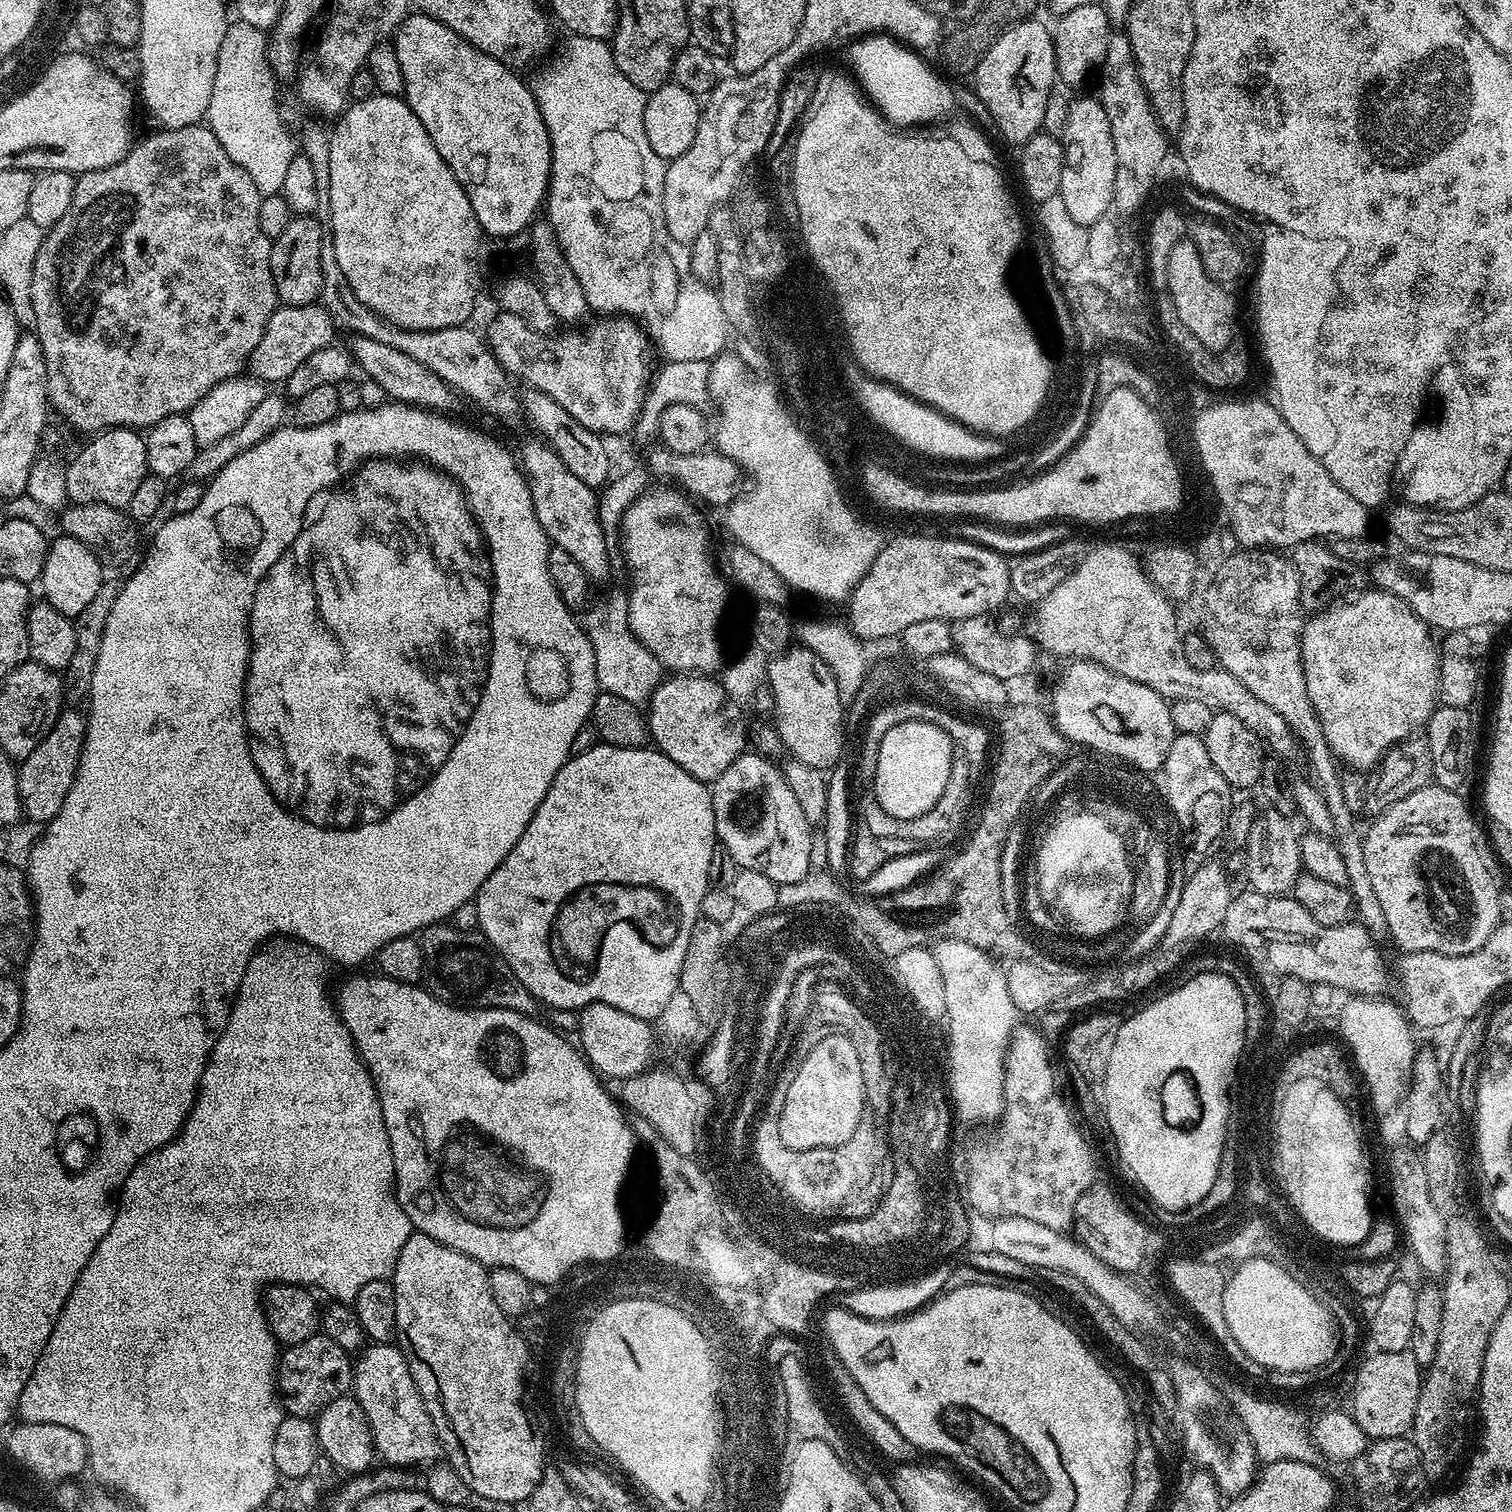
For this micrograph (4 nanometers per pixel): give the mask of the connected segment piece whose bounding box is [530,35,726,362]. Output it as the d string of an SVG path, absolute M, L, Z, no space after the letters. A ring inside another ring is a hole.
M573 35L571 39L572 48L562 49L556 57L553 55L551 57L551 60L553 59L552 64L545 63L543 65L545 68L537 74L536 81L531 81L530 84L532 96L536 99L538 110L546 122L548 142L552 145L552 168L548 171L548 194L546 197L546 212L548 208L548 215L546 215L546 220L551 224L556 234L557 242L564 251L570 269L577 275L578 281L582 284L589 309L594 312L608 312L604 314L619 314L643 322L651 329L654 336L654 331L656 331L657 337L655 336L654 348L659 355L660 352L664 355L663 359L665 361L685 362L696 359L711 362L721 355L726 348L720 342L720 336L716 336L716 332L720 332L720 324L692 324L692 320L696 320L696 316L692 316L692 304L696 304L696 300L700 300L700 296L704 296L704 300L708 300L708 304L717 304L719 298L711 287L697 286L694 283L693 277L686 267L684 256L663 256L669 238L668 230L664 226L664 170L666 162L658 154L654 154L654 150L650 150L650 142L646 138L644 107L648 101L648 96L642 90L638 90L638 86L634 86L634 82L630 82L630 78L626 78L626 74L622 74L622 70L618 70L618 62L614 62L614 54L608 40L586 38L578 35ZM700 340L716 340L716 344L700 344Z

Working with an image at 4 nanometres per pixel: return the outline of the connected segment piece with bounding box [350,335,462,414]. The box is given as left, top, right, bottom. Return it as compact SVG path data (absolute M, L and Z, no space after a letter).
M353 335L350 343L350 355L369 380L378 382L382 390L386 390L389 398L396 402L411 404L417 408L426 408L441 414L455 413L455 408L462 403L461 397L438 374L426 370L422 362L414 362L410 354L402 354L402 350L394 350L394 346L386 346L383 342L374 342L374 338Z

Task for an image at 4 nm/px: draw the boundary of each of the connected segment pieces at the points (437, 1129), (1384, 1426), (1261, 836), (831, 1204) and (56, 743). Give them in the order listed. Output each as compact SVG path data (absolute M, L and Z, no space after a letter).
M375 974L376 976L352 976L340 988L340 1000L338 996L338 1011L340 1017L344 1019L344 1024L348 1027L348 1033L351 1034L352 1040L356 1044L356 1050L360 1053L363 1067L367 1068L368 1073L372 1076L372 1081L376 1084L376 1093L380 1099L382 1106L382 1118L386 1122L386 1134L390 1138L390 1150L394 1158L394 1174L396 1175L396 1197L402 1206L402 1210L406 1210L406 1218L410 1218L413 1229L422 1234L426 1234L430 1238L434 1238L438 1242L442 1242L442 1246L450 1246L454 1250L458 1250L462 1254L466 1254L470 1258L474 1258L485 1268L491 1270L494 1268L509 1268L510 1270L518 1270L518 1274L522 1274L522 1278L526 1278L534 1284L545 1284L556 1276L564 1273L564 1268L569 1268L571 1264L576 1264L576 1260L589 1260L589 1258L602 1258L604 1256L612 1256L612 1252L616 1252L620 1248L620 1208L616 1208L616 1192L625 1194L626 1182L628 1180L628 1171L632 1168L632 1155L636 1152L638 1139L632 1133L632 1127L628 1124L628 1116L625 1109L604 1089L605 1081L601 1079L595 1068L584 1058L583 1052L566 1041L556 1030L545 1023L538 1024L531 1015L515 1012L514 1010L506 1010L505 1008L462 1008L454 1004L448 1004L445 1000L439 1000L428 991L427 987L417 986L415 983L406 981L392 980L383 974Z
M1408 1348L1392 1353L1365 1355L1356 1372L1358 1382L1350 1399L1350 1413L1372 1440L1407 1437L1417 1409L1422 1367Z
M1265 807L1257 811L1252 828L1246 837L1248 849L1244 852L1244 864L1248 867L1248 880L1251 891L1267 896L1282 896L1291 893L1296 879L1302 875L1300 867L1300 836L1289 817L1277 808Z
M764 1120L760 1124L760 1140L756 1140L756 1148L760 1148L760 1160L764 1160L764 1168L772 1172L772 1180L796 1200L796 1204L804 1204L808 1212L824 1222L831 1221L856 1221L870 1216L879 1204L886 1189L886 1175L890 1170L889 1145L883 1140L882 1132L875 1123L862 1122L858 1130L846 1142L833 1148L815 1148L814 1150L794 1150L790 1146L776 1144L776 1137L780 1135L780 1120Z
M64 710L54 722L50 734L30 750L25 760L19 761L16 777L18 778L18 794L23 815L28 816L39 826L47 825L55 818L58 810L62 810L62 802L66 802L66 794L70 794L70 786L76 777L78 762L82 754L82 746L86 738L88 722L83 711Z

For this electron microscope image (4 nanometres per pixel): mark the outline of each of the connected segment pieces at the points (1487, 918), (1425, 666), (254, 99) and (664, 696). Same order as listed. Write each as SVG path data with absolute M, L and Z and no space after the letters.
M1429 786L1418 789L1416 793L1394 802L1383 813L1377 815L1372 821L1372 829L1366 832L1364 839L1364 850L1366 858L1367 873L1370 874L1370 883L1374 886L1374 892L1378 896L1378 903L1381 906L1381 912L1386 916L1386 926L1391 942L1398 947L1404 948L1405 953L1410 952L1437 952L1438 954L1450 954L1451 956L1461 956L1470 954L1478 950L1485 944L1490 936L1488 932L1493 932L1502 923L1500 914L1500 894L1501 885L1496 885L1496 880L1492 877L1492 872L1488 869L1488 860L1484 857L1484 852L1480 849L1480 844L1476 839L1482 836L1482 828L1476 825L1476 820L1472 817L1470 809L1464 805L1464 800L1460 797L1459 791L1450 788L1441 788L1439 786Z
M1371 591L1360 592L1353 600L1344 600L1341 604L1329 603L1327 605L1327 607L1329 606L1328 612L1320 612L1317 616L1312 617L1309 615L1300 634L1300 657L1310 702L1318 714L1326 742L1330 746L1333 756L1341 765L1348 764L1344 766L1352 770L1375 769L1380 759L1384 757L1385 751L1406 739L1411 734L1411 730L1419 727L1424 728L1432 716L1432 711L1438 707L1440 695L1440 649L1437 637L1432 637L1433 629L1424 624L1422 618L1418 618L1418 614L1414 614L1414 610L1410 610L1410 606L1406 606L1406 602L1402 602L1402 598L1389 592Z
M241 20L231 21L225 27L205 116L206 126L230 160L247 171L264 196L281 193L287 167L298 154L297 143L288 134L278 110L278 80L268 63L267 41L265 31Z
M672 674L661 679L646 705L648 734L651 743L682 770L686 770L686 774L690 774L696 780L711 782L717 780L722 770L726 770L730 762L734 762L746 751L744 743L747 740L749 742L750 732L748 734L744 729L744 716L740 712L743 712L741 705L728 696L719 679L708 674Z

